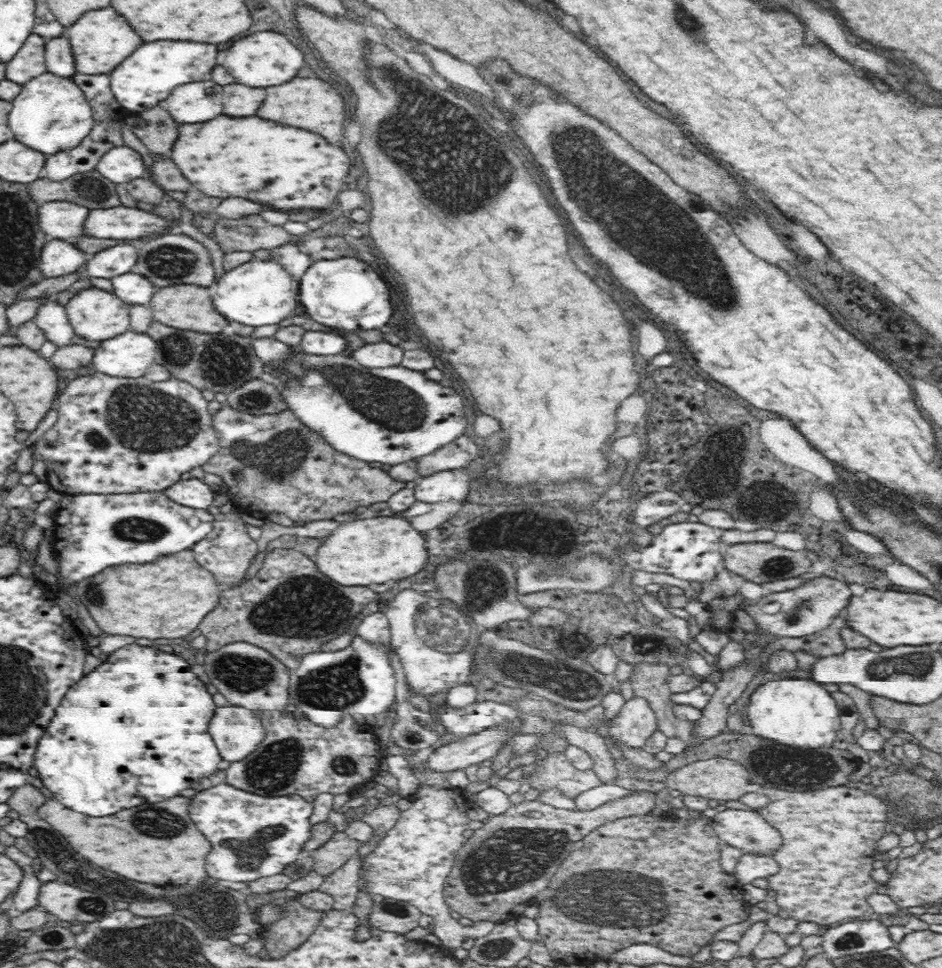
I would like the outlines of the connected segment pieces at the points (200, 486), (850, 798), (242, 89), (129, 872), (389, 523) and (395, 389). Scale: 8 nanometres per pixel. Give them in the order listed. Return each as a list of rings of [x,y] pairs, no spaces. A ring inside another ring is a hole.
[[[192,478],[175,482],[163,493],[172,501],[191,509],[206,509],[212,504],[215,491],[202,480]]]
[[[859,785],[847,788],[828,786],[808,792],[780,790],[775,786],[761,786],[770,802],[757,811],[766,822],[776,828],[782,835],[783,844],[772,857],[779,864],[779,870],[767,879],[769,890],[776,892],[775,902],[779,909],[784,908],[783,915],[795,918],[800,922],[816,925],[840,925],[853,918],[873,914],[867,904],[868,896],[878,892],[876,882],[870,877],[874,848],[876,842],[884,836],[886,824],[886,806],[882,800],[864,792]]]
[[[230,84],[224,88],[224,114],[228,116],[254,116],[266,98],[266,90]]]
[[[46,799],[45,803],[38,807],[38,814],[54,827],[55,832],[62,834],[80,856],[84,856],[92,864],[106,868],[110,872],[116,872],[128,880],[148,882],[148,884],[156,884],[156,886],[166,886],[166,884],[182,886],[190,880],[208,878],[204,864],[211,851],[210,841],[196,830],[194,822],[186,824],[184,818],[174,816],[166,810],[156,810],[152,804],[142,804],[132,810],[124,810],[122,814],[114,814],[110,818],[90,818],[90,816],[64,808],[56,799]]]
[[[366,518],[354,520],[348,524],[338,526],[318,548],[314,556],[310,556],[320,568],[322,574],[332,578],[342,586],[370,586],[370,584],[384,584],[388,580],[402,580],[420,572],[428,560],[428,552],[424,546],[424,538],[416,532],[406,520],[402,518]]]
[[[298,348],[294,352],[300,356],[302,364],[308,366],[310,372],[300,384],[284,388],[282,398],[302,425],[322,434],[326,438],[326,444],[332,444],[342,454],[354,456],[364,462],[382,462],[382,465],[392,467],[410,460],[418,460],[421,456],[433,453],[456,438],[470,433],[470,430],[466,430],[468,422],[464,414],[462,396],[452,388],[428,380],[422,372],[408,370],[404,366],[364,368],[354,358],[336,355],[306,356]]]

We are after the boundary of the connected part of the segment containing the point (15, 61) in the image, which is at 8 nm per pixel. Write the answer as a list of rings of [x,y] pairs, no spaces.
[[[34,32],[30,34],[21,50],[18,50],[18,53],[6,64],[5,78],[24,84],[46,72],[44,38]]]

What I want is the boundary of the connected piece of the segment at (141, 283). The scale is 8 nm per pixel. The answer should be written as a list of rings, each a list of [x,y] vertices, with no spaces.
[[[134,271],[111,278],[113,292],[128,305],[148,304],[156,288],[144,276]]]

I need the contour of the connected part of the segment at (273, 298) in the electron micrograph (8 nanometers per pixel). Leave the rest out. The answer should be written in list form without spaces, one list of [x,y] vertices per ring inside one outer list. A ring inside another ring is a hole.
[[[259,259],[244,262],[242,266],[237,266],[230,272],[224,272],[215,282],[218,290],[213,296],[214,308],[226,316],[228,320],[236,320],[246,326],[270,326],[270,324],[280,324],[284,318],[288,318],[296,306],[296,284],[295,279],[290,278],[281,264],[274,261],[264,261]]]

